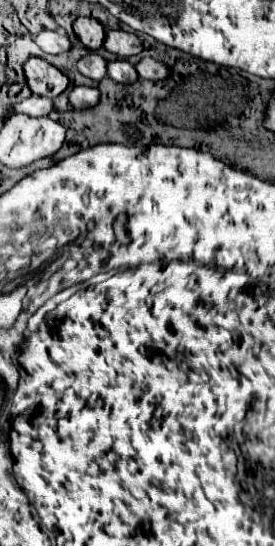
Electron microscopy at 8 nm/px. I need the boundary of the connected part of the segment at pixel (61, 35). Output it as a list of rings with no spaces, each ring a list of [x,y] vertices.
[[[63,28],[53,30],[53,32],[45,30],[45,32],[41,32],[41,34],[35,36],[35,42],[37,42],[39,48],[45,50],[47,54],[63,54],[63,52],[69,52],[71,46],[73,46]]]

